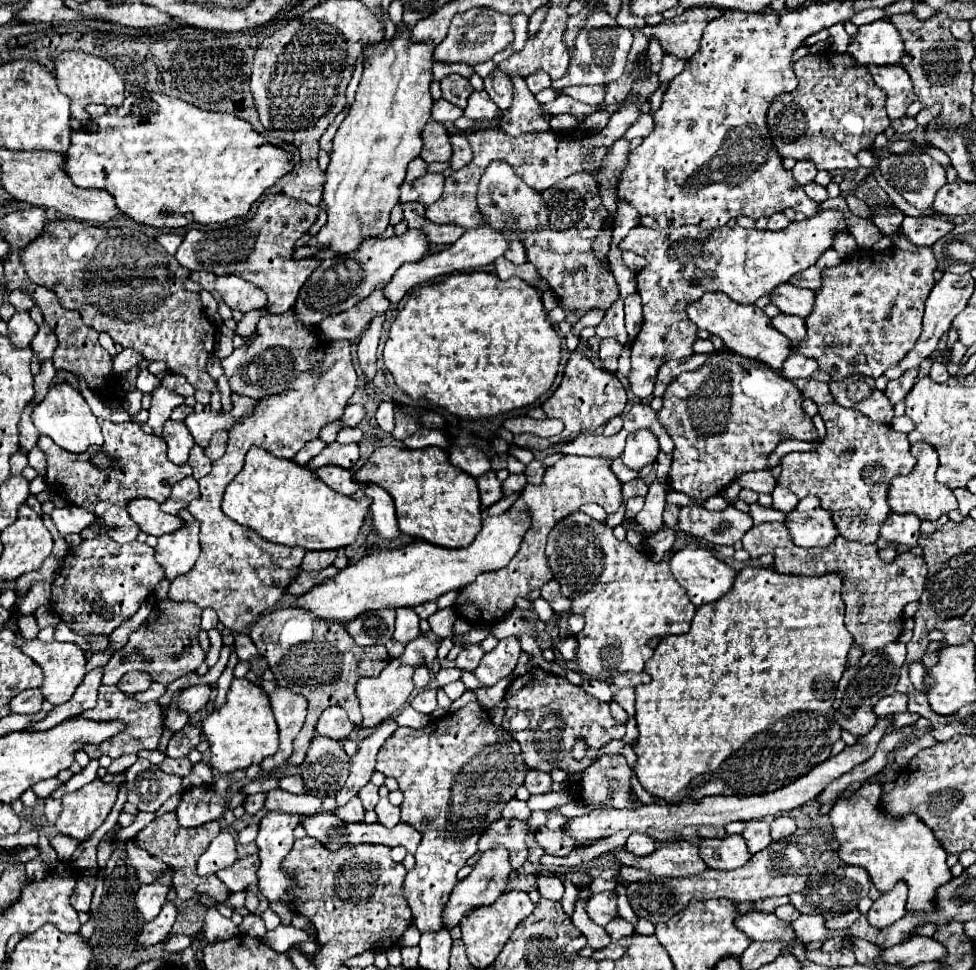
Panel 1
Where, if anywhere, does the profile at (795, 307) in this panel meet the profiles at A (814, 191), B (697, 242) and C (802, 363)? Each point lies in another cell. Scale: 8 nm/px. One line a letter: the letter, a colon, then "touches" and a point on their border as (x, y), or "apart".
A: apart
B: touches (777, 286)
C: apart

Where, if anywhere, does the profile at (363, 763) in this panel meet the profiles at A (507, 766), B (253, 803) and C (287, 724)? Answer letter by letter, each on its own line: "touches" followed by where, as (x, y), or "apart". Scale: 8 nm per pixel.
A: touches (381, 747)
B: apart
C: apart

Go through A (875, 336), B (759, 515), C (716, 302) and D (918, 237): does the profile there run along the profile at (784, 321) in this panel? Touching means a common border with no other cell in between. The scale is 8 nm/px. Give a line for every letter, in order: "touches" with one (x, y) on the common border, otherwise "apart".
A: touches (806, 333)
B: apart
C: touches (780, 332)
D: apart

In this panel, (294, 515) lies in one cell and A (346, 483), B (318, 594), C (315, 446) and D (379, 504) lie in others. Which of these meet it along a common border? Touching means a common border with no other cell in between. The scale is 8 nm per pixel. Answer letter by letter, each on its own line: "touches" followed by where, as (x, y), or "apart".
A: touches (330, 487)
B: apart
C: touches (298, 463)
D: touches (365, 496)

